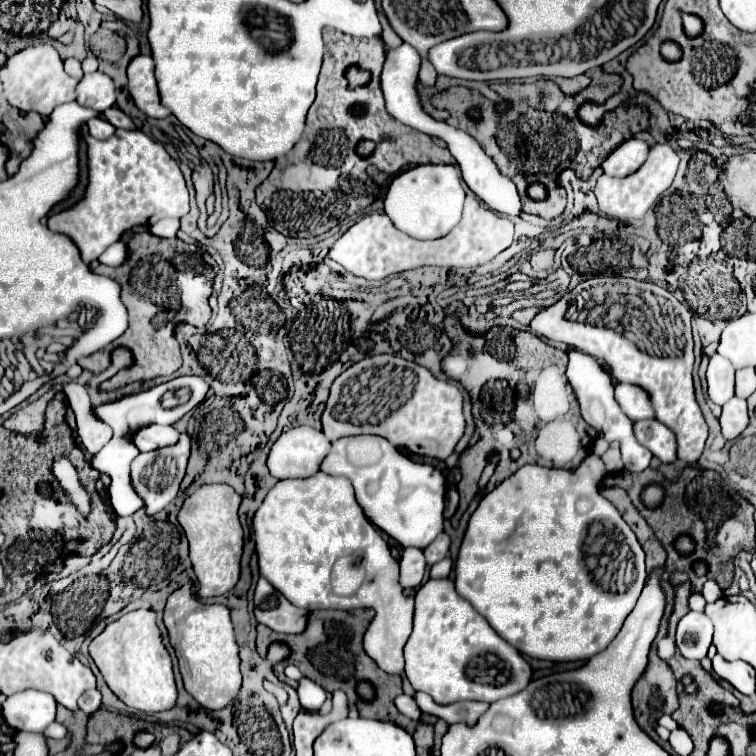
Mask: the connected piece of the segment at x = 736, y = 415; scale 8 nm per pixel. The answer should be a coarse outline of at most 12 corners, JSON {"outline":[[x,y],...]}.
{"outline":[[733,397],[719,417],[725,439],[749,425],[747,401]]}

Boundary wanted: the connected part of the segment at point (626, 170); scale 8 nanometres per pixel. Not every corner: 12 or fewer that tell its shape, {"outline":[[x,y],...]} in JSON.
{"outline":[[639,139],[623,141],[605,161],[611,177],[635,173],[651,147]]}

